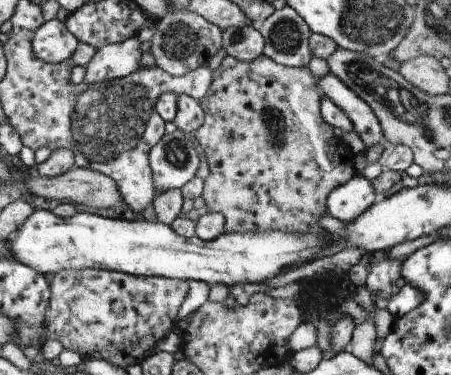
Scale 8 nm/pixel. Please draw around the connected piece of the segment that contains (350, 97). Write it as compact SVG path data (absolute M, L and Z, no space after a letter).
M329 72L318 82L322 95L332 98L332 102L338 104L352 120L355 131L365 146L370 148L387 140L374 110L358 94L350 90L339 76Z

